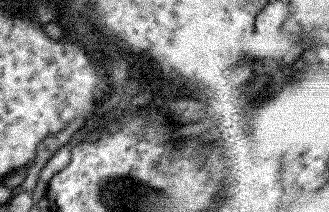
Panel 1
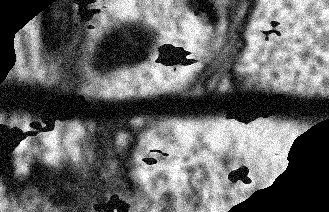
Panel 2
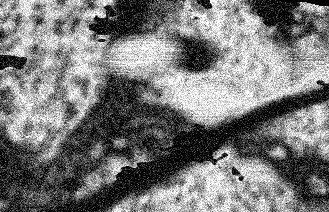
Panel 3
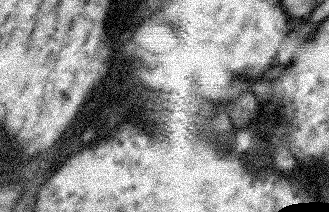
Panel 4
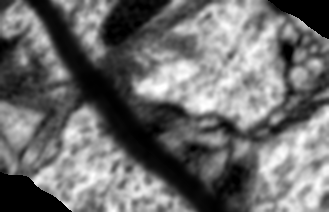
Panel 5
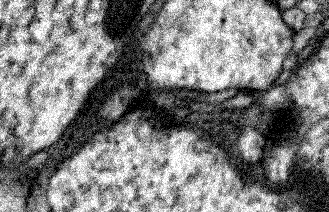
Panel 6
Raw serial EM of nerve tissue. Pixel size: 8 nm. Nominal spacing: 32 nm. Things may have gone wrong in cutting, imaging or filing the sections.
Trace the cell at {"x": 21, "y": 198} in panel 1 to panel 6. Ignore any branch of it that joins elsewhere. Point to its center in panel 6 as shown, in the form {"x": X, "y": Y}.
{"x": 295, "y": 18}

